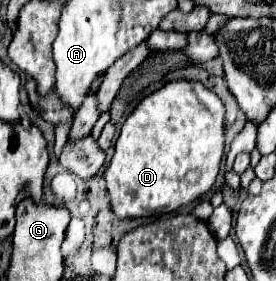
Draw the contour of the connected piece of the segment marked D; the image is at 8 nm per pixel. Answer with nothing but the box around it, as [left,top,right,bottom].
[104,81,224,219]

